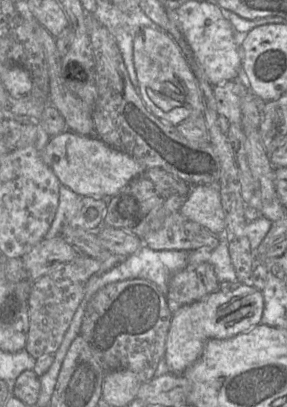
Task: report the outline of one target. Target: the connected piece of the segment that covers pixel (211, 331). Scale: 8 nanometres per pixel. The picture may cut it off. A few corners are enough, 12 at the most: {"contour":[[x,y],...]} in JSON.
{"contour":[[240,284],[172,314],[164,359],[183,374],[208,339],[260,324],[262,291]]}

